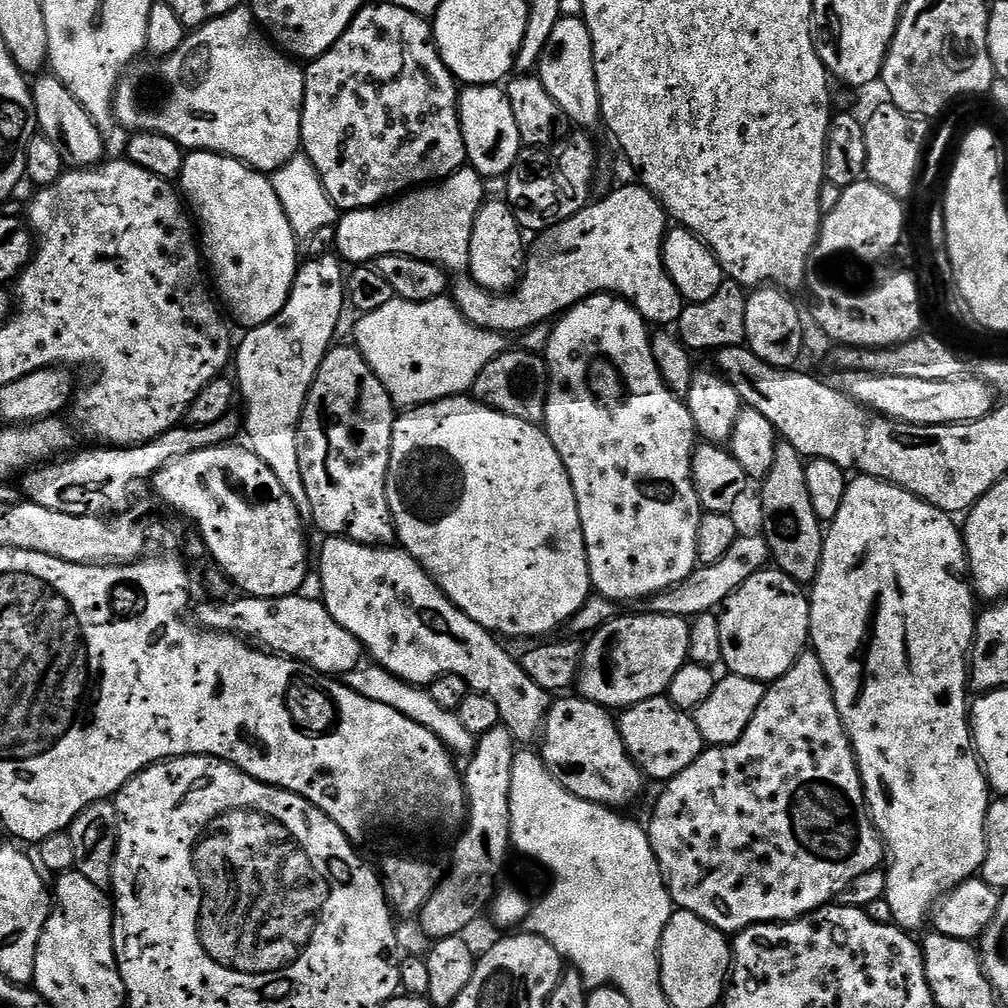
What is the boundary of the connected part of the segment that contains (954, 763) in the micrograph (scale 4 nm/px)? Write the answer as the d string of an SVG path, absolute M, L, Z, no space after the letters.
M857 475L849 479L846 498L842 498L842 506L838 506L838 514L827 525L824 533L824 549L822 550L822 562L816 575L816 579L810 585L810 637L811 651L822 662L822 670L832 687L832 697L838 706L838 714L842 718L844 728L848 731L848 741L852 744L852 753L856 755L856 764L860 767L860 781L864 783L864 800L868 804L868 815L872 818L872 825L880 833L880 839L886 845L886 890L884 899L890 902L892 919L899 927L905 930L920 928L929 919L930 913L935 909L938 901L947 894L952 888L957 888L962 882L973 879L983 869L986 850L988 849L988 806L990 803L990 789L988 780L984 776L984 770L980 766L980 758L976 755L976 749L972 746L972 726L970 723L970 653L976 639L976 621L978 619L978 597L973 589L968 571L968 551L964 549L964 537L958 524L955 524L953 517L949 513L938 510L930 506L925 500L920 500L914 494L910 494L904 488L899 488L896 484L891 484L889 480L879 480L876 476Z

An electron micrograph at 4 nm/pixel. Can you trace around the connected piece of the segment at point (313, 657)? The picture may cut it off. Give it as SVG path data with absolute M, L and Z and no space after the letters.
M297 594L286 598L254 598L253 596L241 595L240 600L232 600L229 604L208 602L212 604L204 604L200 608L201 622L199 621L199 623L205 629L213 632L229 632L231 636L238 636L240 639L247 640L277 656L286 656L290 660L300 660L324 676L347 677L349 672L361 667L363 660L360 659L365 659L366 653L363 644L358 638L354 638L354 634L350 634L345 628L338 626L338 622L334 622L330 610L326 610L323 602L319 599L311 600L310 597L304 595Z

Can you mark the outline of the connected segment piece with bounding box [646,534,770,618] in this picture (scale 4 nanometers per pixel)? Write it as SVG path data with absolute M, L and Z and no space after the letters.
M737 535L734 546L730 546L726 558L718 558L718 562L713 564L700 564L682 582L651 597L646 604L647 611L685 618L695 618L707 612L715 613L724 601L730 598L730 594L734 594L734 590L738 590L742 586L742 582L746 582L746 578L763 572L765 568L769 567L769 564L768 542L763 535Z

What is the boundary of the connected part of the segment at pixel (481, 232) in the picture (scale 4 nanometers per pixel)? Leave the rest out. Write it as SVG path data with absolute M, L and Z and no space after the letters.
M492 198L484 203L477 207L476 217L472 223L467 275L478 287L484 288L487 292L508 294L519 285L524 274L526 236L507 202L500 198Z

